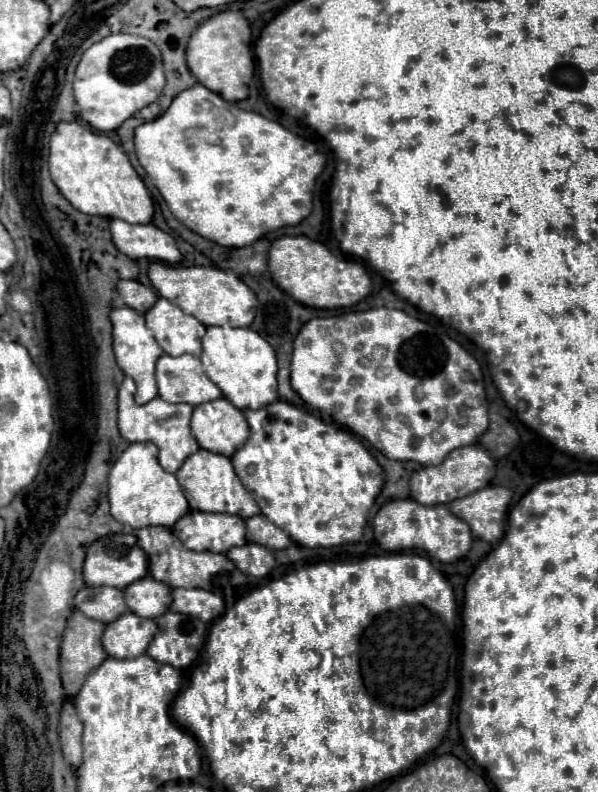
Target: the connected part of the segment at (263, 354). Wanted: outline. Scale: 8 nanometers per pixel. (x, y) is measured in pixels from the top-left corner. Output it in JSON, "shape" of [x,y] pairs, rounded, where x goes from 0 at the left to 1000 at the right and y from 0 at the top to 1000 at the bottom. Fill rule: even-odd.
{"shape":[[[346,413],[336,458],[346,476],[373,494],[373,501],[400,516],[443,514],[443,509],[457,509],[457,504],[463,504],[460,443],[433,420],[413,413]]]}

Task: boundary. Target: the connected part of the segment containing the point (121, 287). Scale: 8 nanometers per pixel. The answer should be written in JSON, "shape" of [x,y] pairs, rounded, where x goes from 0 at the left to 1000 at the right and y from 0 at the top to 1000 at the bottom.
{"shape":[[[202,352],[196,357],[196,367],[199,367],[202,378],[209,380],[209,385],[222,388],[236,398],[242,398],[246,390],[263,380],[263,370],[253,362],[236,360],[232,355],[209,355],[209,352]]]}

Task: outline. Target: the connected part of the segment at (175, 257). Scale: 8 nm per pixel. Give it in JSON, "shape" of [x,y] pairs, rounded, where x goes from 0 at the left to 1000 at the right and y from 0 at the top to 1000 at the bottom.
{"shape":[[[186,277],[186,297],[189,307],[196,307],[196,314],[219,327],[249,324],[286,335],[303,330],[293,302],[256,282],[219,284],[206,277]]]}

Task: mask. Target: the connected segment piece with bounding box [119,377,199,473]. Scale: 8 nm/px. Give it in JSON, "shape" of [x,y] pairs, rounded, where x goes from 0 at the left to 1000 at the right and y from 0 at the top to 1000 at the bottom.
{"shape":[[[209,476],[199,489],[199,544],[202,544],[202,552],[219,559],[222,557],[259,559],[266,564],[269,590],[283,597],[293,597],[303,590],[303,585],[333,567],[333,562],[319,547],[319,539],[316,539],[323,514],[313,509],[286,511],[286,509],[273,506],[269,501],[259,501],[242,511],[229,511],[222,506],[222,499],[226,499],[226,481],[219,476]]]}

